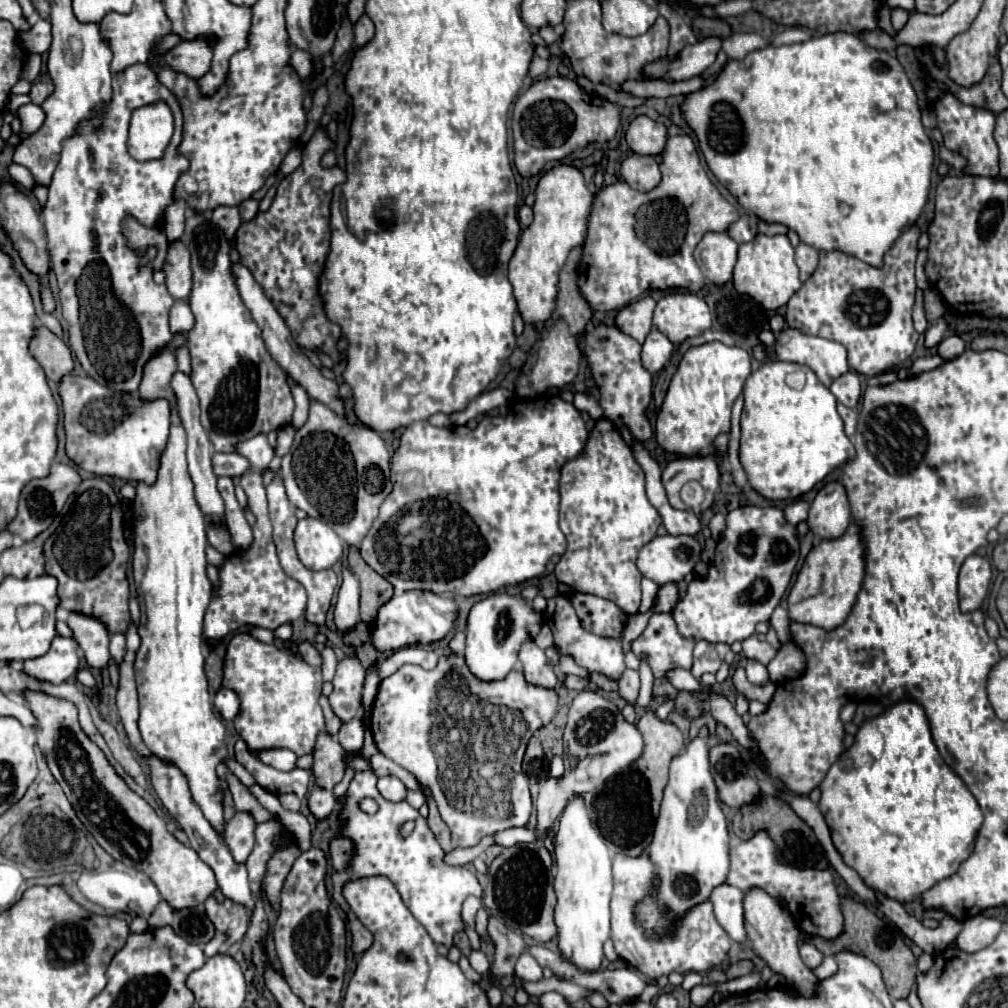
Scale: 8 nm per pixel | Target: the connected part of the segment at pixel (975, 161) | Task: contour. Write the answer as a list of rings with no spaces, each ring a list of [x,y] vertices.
[[[945,92],[937,102],[935,102],[935,116],[937,116],[937,126],[943,134],[945,146],[951,152],[959,152],[965,160],[965,174],[969,176],[997,176],[999,166],[997,166],[997,144],[993,140],[993,128],[995,128],[995,114],[977,108],[977,106],[967,106],[959,102],[951,92]]]

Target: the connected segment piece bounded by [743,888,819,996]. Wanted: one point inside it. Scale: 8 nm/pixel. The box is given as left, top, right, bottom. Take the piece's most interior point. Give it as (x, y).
(772, 933)

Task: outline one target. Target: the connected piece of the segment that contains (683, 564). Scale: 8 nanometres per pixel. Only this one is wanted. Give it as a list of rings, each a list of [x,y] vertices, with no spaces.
[[[657,536],[641,548],[637,568],[659,586],[677,582],[693,572],[701,558],[699,550],[701,546],[693,536]]]

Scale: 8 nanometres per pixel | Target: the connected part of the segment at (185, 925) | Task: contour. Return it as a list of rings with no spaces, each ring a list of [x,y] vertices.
[[[161,900],[147,922],[151,928],[173,926],[179,936],[185,936],[185,940],[197,946],[205,946],[215,936],[215,926],[207,918],[203,906],[175,910],[165,900]]]

